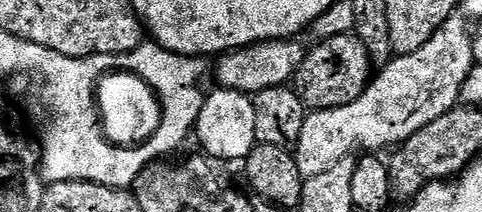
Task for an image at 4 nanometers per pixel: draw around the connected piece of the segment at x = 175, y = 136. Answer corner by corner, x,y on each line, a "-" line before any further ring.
154,40
142,41
139,47
123,54
117,54
108,61
110,71
131,72
140,77
154,91
161,106
160,128
145,144
161,157
169,156
194,131
199,114
202,112
205,92
199,82
205,74
206,61
200,57
175,54
166,50

